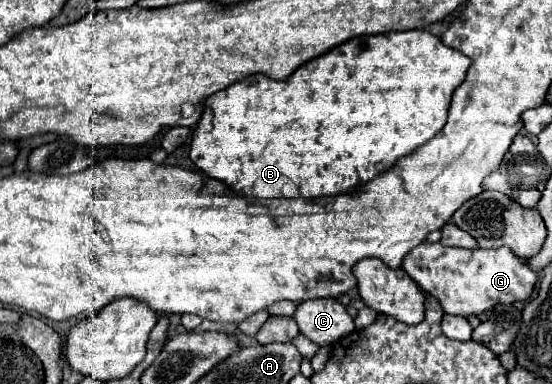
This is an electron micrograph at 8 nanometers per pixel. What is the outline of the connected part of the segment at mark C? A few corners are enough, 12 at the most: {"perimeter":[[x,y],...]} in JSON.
{"perimeter":[[337,299],[303,301],[293,317],[321,347],[355,329]]}

